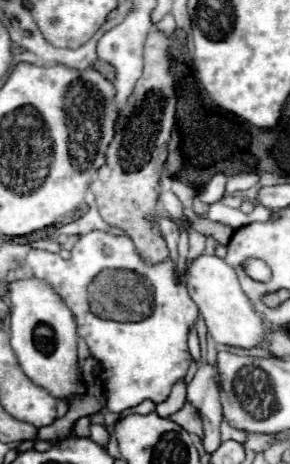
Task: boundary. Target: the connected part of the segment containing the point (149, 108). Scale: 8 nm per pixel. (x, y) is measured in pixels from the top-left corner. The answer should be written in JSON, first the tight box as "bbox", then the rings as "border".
{"bbox":[90,31,176,263],"border":[[[150,31],[144,43],[144,73],[138,79],[128,103],[120,107],[116,135],[106,151],[108,161],[98,169],[98,181],[90,185],[96,195],[96,205],[102,219],[108,225],[124,231],[134,241],[138,255],[146,263],[162,263],[170,257],[160,227],[150,217],[156,211],[160,195],[160,173],[168,161],[168,143],[174,129],[174,83],[176,79],[170,69],[168,39],[158,31]]]}

